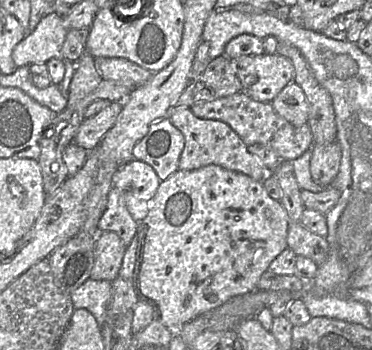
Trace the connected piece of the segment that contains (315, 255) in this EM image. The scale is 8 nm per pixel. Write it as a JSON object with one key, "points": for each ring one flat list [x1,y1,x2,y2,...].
{"points":[[290,222,287,244,294,253,311,259,318,266,327,259,329,245,326,238,310,232,301,222]]}

